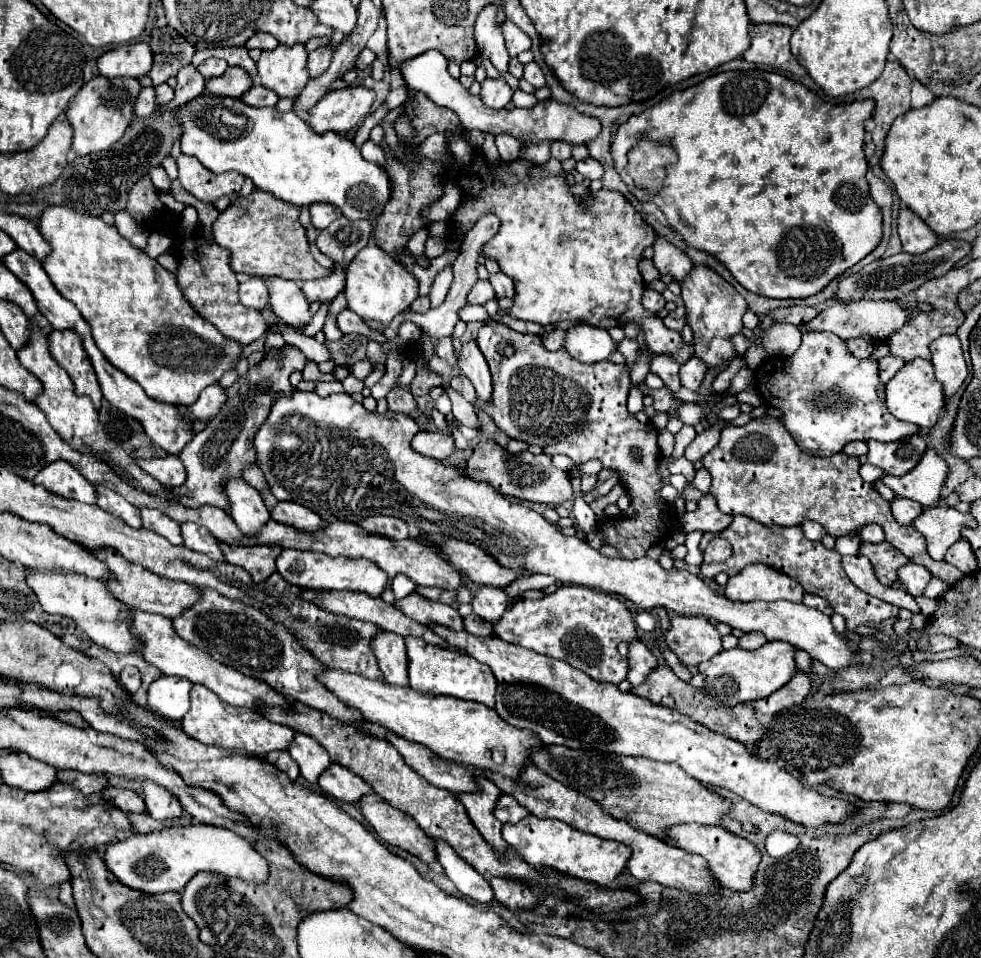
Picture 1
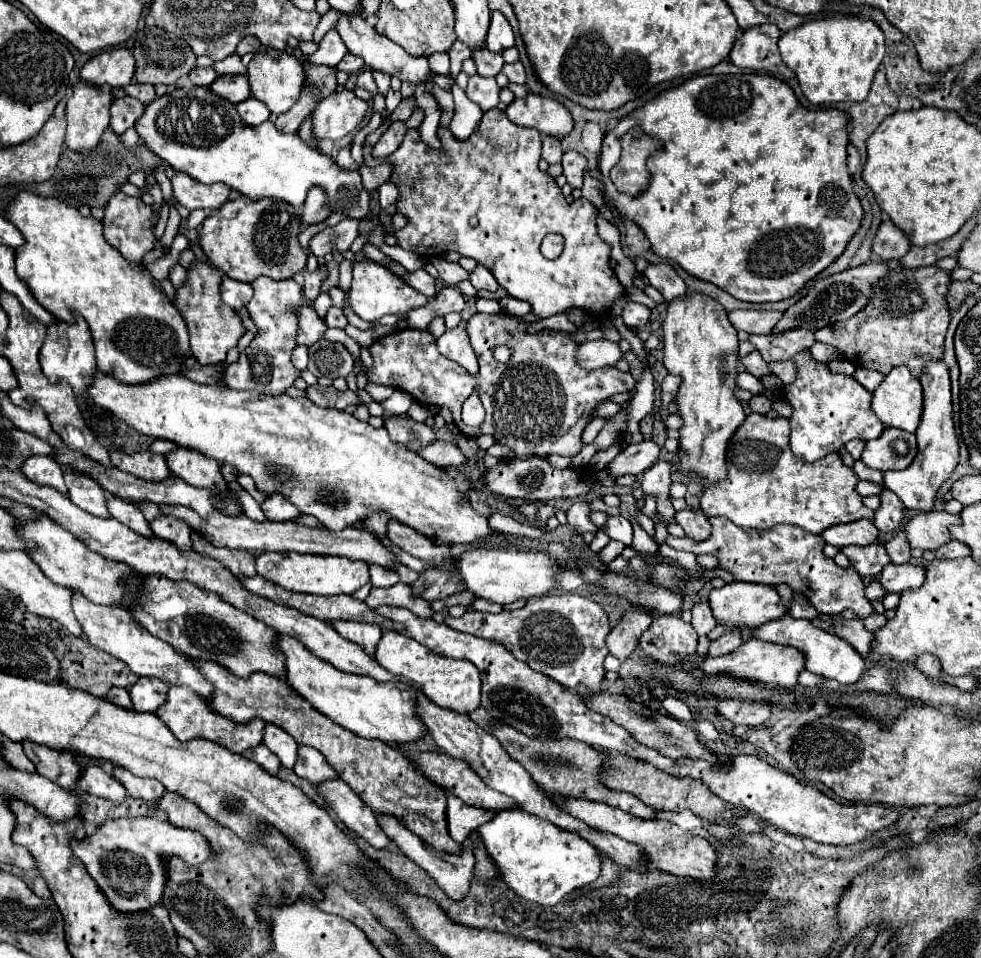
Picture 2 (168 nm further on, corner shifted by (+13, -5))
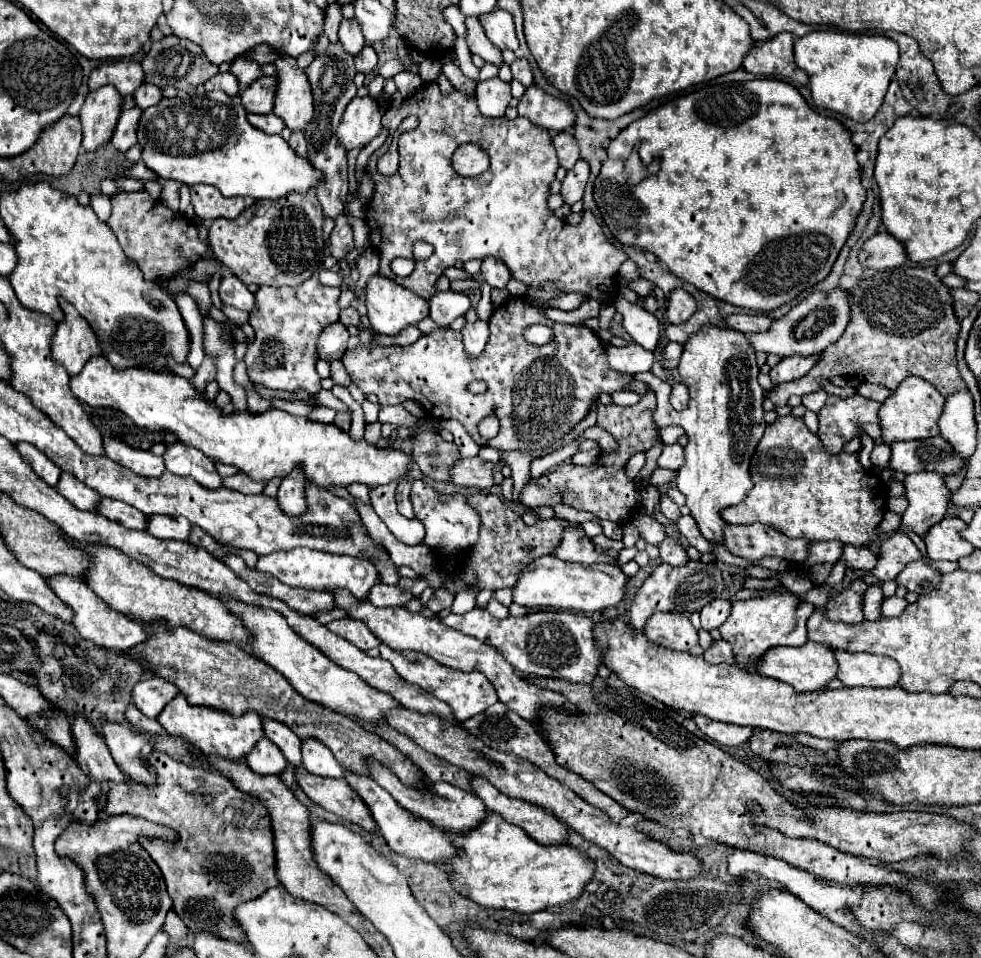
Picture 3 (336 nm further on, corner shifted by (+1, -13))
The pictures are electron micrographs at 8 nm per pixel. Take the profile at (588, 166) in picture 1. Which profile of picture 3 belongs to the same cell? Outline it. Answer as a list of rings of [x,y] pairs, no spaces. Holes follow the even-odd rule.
[[[580,158],[562,182],[562,196],[564,196],[566,204],[574,204],[574,202],[582,200],[584,188],[588,184],[588,176],[590,176],[590,166],[586,160]]]

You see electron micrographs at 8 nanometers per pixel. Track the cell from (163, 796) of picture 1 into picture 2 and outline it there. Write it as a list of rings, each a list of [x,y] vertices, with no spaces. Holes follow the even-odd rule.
[[[114,766],[114,778],[124,784],[130,796],[140,798],[148,804],[156,804],[156,800],[164,794],[164,786],[160,782],[154,782],[154,778],[138,778],[130,774],[128,770],[122,770],[120,766]]]

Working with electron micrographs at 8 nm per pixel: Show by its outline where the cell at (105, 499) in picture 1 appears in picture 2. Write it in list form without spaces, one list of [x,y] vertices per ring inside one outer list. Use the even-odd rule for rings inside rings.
[[[66,470],[64,482],[68,488],[68,498],[78,508],[82,508],[94,516],[100,516],[100,518],[110,518],[108,508],[106,508],[106,492],[92,478]]]

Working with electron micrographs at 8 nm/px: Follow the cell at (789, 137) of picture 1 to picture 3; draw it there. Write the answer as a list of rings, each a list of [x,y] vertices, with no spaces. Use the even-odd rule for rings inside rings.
[[[758,78],[750,82],[712,84],[712,86],[704,86],[700,90],[688,92],[684,96],[678,96],[662,104],[660,108],[652,110],[650,114],[646,114],[644,118],[632,122],[626,130],[622,130],[610,142],[606,150],[608,160],[602,164],[602,170],[594,182],[594,200],[604,216],[606,226],[624,246],[638,246],[642,250],[652,252],[660,262],[668,266],[670,272],[674,272],[678,278],[694,284],[698,290],[704,290],[710,296],[716,296],[734,306],[742,306],[742,308],[750,308],[758,312],[770,312],[794,300],[808,286],[822,282],[830,274],[842,246],[846,244],[848,236],[852,234],[856,226],[856,218],[860,216],[862,204],[866,200],[866,190],[860,184],[860,166],[856,162],[856,146],[852,144],[850,136],[852,134],[836,118],[828,118],[814,112],[806,104],[802,94],[788,82],[772,80],[772,78]],[[636,142],[639,145],[639,156],[644,164],[650,164],[652,158],[660,158],[662,162],[660,162],[660,172],[656,176],[645,178],[632,187],[632,192],[630,192],[630,186],[626,184],[622,172],[624,172],[624,162],[630,156]]]

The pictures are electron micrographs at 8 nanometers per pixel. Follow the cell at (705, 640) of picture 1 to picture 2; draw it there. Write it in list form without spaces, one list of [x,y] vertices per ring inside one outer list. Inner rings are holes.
[[[656,616],[640,638],[646,656],[662,664],[678,664],[696,652],[698,634],[680,616]]]

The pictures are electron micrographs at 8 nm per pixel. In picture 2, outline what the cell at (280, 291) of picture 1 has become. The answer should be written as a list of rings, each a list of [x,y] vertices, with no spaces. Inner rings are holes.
[[[302,306],[302,310],[298,310],[298,320],[300,320],[298,344],[302,346],[312,346],[328,330],[326,322],[310,306]]]

